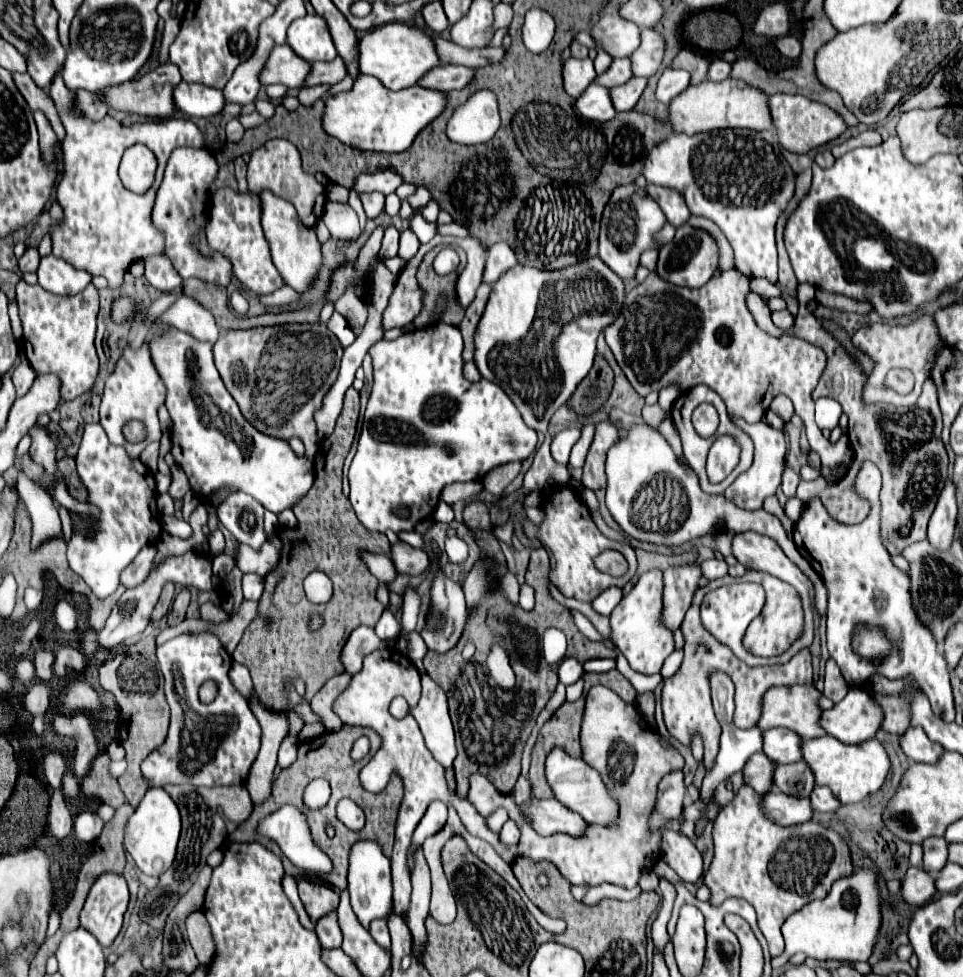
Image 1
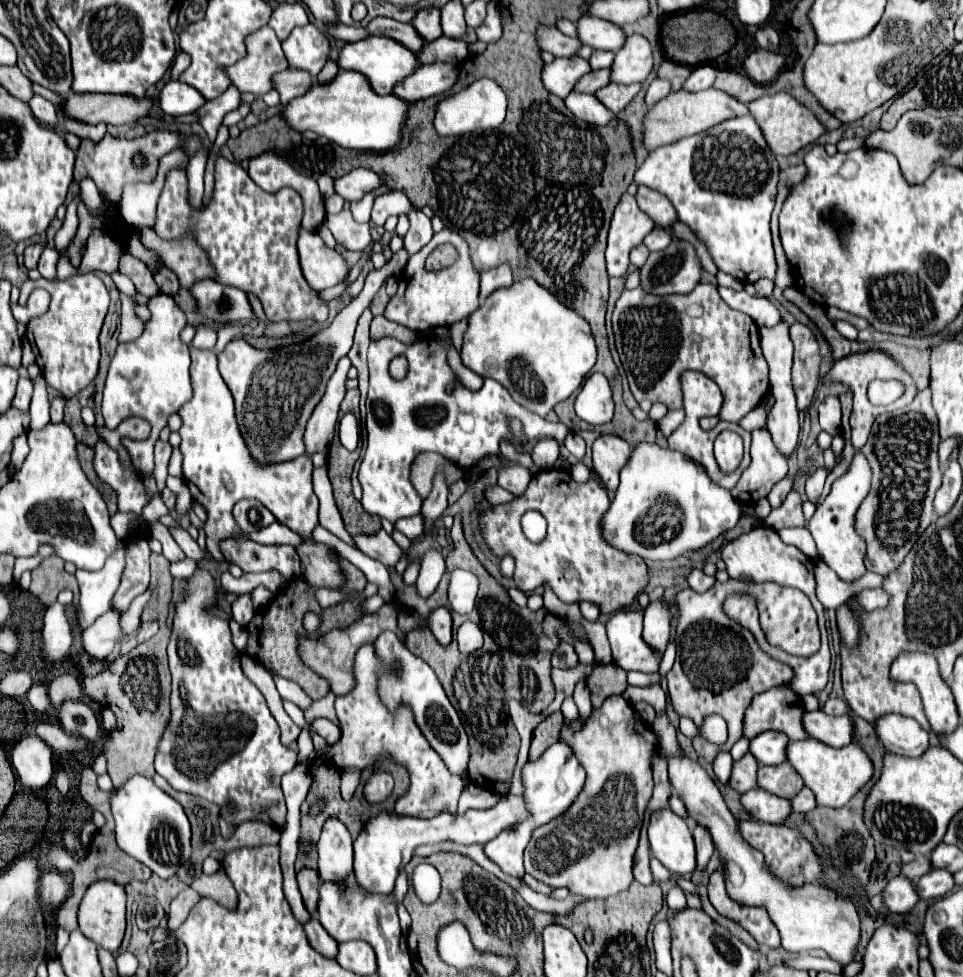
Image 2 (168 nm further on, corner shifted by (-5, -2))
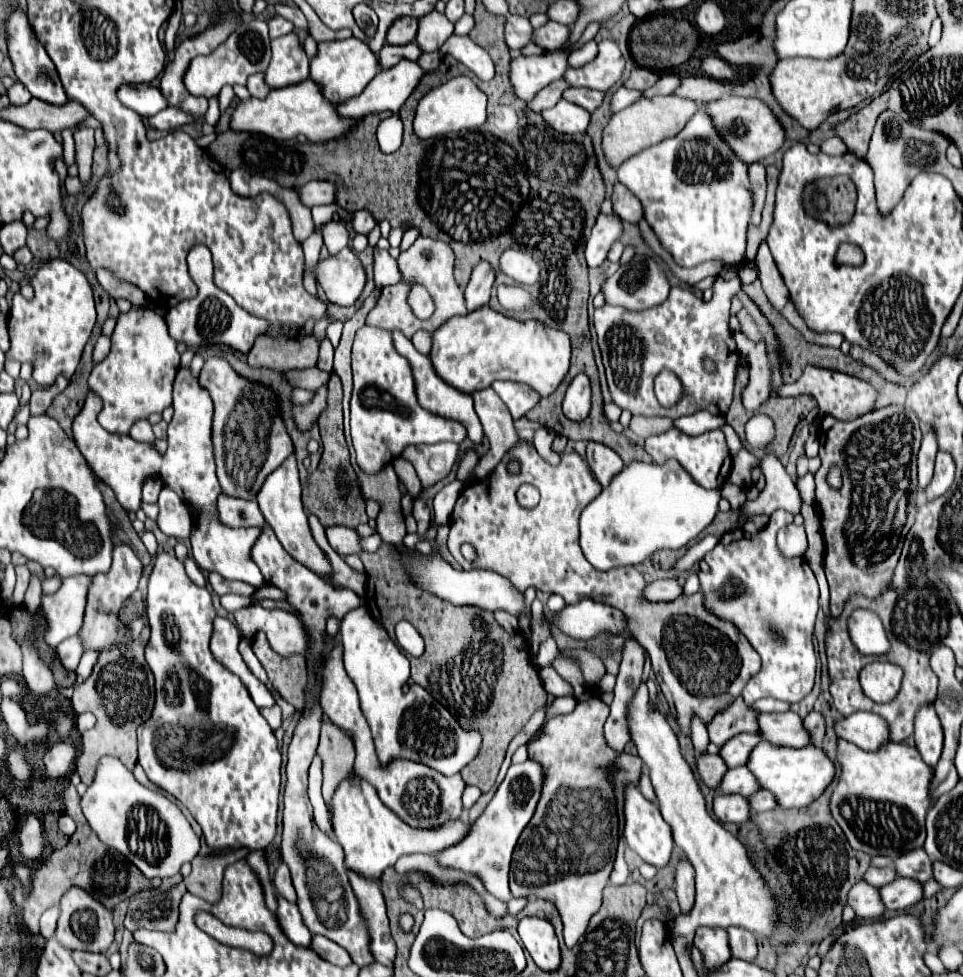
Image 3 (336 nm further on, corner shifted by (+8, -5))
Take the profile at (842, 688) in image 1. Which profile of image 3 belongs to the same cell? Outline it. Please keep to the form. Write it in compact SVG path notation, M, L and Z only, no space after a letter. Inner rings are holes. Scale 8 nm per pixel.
M809 712L805 716L805 720L803 720L803 726L811 736L811 746L819 748L823 736L825 736L825 720L823 720L823 716L819 712Z

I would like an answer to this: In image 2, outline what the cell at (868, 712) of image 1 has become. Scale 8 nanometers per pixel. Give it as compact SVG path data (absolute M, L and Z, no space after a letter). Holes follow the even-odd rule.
M822 709L806 711L804 727L810 737L814 737L830 747L850 745L854 731L856 731L856 725L854 725L854 719L850 713L832 717L832 715L826 715Z

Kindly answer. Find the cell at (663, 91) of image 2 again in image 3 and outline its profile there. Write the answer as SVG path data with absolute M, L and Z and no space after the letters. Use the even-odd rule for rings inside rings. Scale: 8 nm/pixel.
M619 86L617 92L613 92L613 96L611 96L611 112L619 112L619 110L627 108L635 100L639 100L639 90L629 90L629 88Z

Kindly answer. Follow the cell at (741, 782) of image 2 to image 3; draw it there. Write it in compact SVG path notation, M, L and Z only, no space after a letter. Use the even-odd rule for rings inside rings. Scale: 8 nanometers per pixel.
M697 754L697 774L699 778L709 786L709 788L717 788L719 786L719 778L723 778L723 774L727 772L727 766L723 766L723 760L719 756L711 756L711 754Z

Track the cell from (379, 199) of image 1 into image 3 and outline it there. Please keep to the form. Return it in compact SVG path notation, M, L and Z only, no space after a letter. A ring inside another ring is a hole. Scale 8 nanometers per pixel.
M359 210L353 214L353 230L357 234L369 234L375 228L375 220L371 218L371 214L367 210Z

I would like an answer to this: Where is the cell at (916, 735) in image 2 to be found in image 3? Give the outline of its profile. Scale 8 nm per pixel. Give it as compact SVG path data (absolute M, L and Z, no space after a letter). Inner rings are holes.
M855 712L835 722L835 734L863 750L877 750L883 742L889 742L887 722L877 714Z

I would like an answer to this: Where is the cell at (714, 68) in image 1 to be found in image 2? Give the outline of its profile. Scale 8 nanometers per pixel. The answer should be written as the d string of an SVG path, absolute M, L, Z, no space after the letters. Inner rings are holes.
M702 65L702 67L696 67L690 75L690 79L686 81L684 89L686 91L702 91L702 89L710 89L716 81L716 69L710 67L710 65Z

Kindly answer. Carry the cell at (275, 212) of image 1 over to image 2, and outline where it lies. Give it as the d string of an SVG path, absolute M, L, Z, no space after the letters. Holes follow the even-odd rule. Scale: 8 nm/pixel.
M304 227L298 229L298 243L302 275L314 291L322 291L338 285L348 275L348 265L336 249L324 245L316 231Z

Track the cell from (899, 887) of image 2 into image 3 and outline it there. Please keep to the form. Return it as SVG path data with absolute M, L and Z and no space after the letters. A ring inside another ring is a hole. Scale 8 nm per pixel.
M857 882L847 894L847 906L853 908L857 918L879 918L883 916L883 902L879 902L879 890Z

